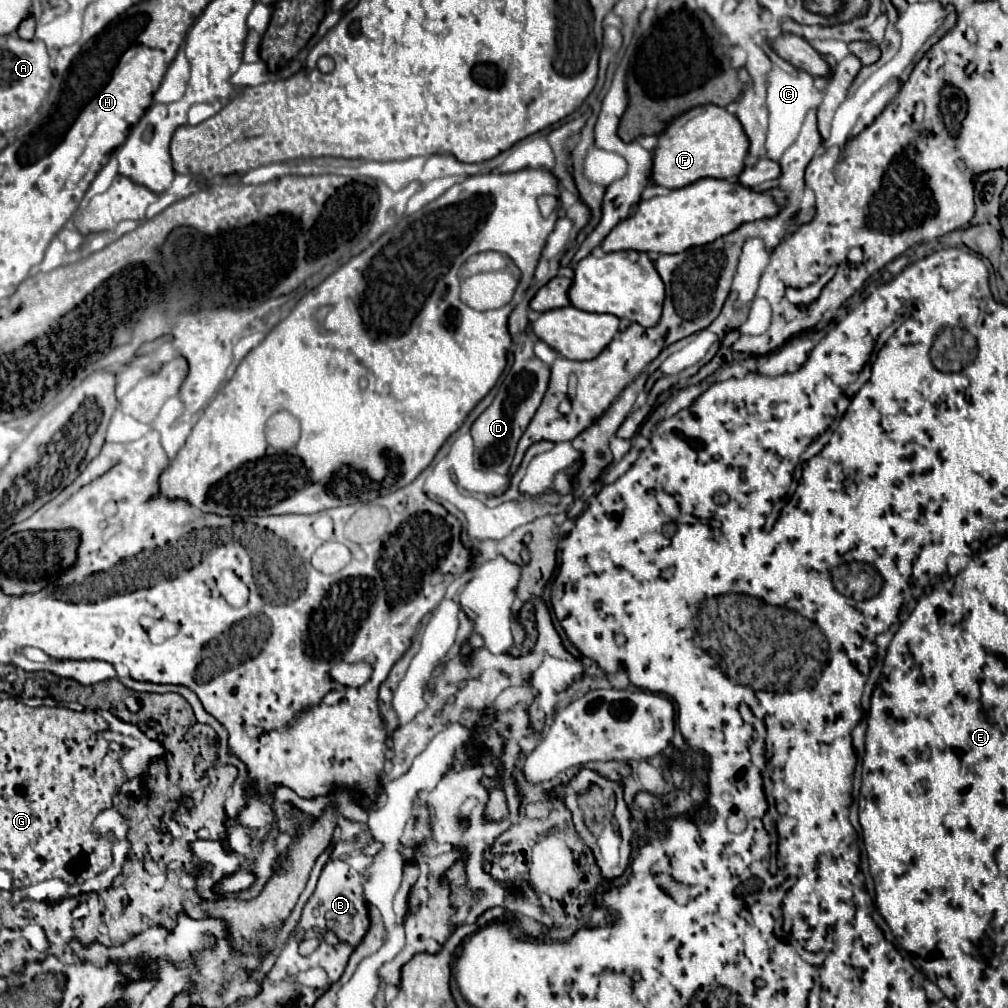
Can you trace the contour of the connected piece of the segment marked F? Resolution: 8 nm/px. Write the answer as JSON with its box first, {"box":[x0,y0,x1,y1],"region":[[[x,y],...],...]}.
{"box":[637,104,749,190],"region":[[[713,104],[691,108],[671,120],[659,136],[641,136],[637,140],[647,150],[655,149],[649,182],[669,190],[689,186],[701,178],[737,180],[749,148],[737,116]]]}

